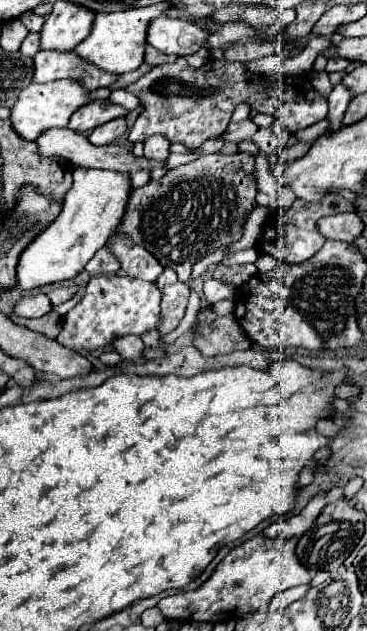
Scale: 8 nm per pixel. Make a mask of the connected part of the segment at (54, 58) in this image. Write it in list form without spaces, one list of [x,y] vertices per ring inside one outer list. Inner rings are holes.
[[[38,51],[32,57],[34,61],[34,83],[50,83],[56,79],[74,79],[86,87],[86,91],[96,91],[100,87],[108,87],[116,81],[116,75],[104,73],[94,65],[78,59],[72,51]]]

